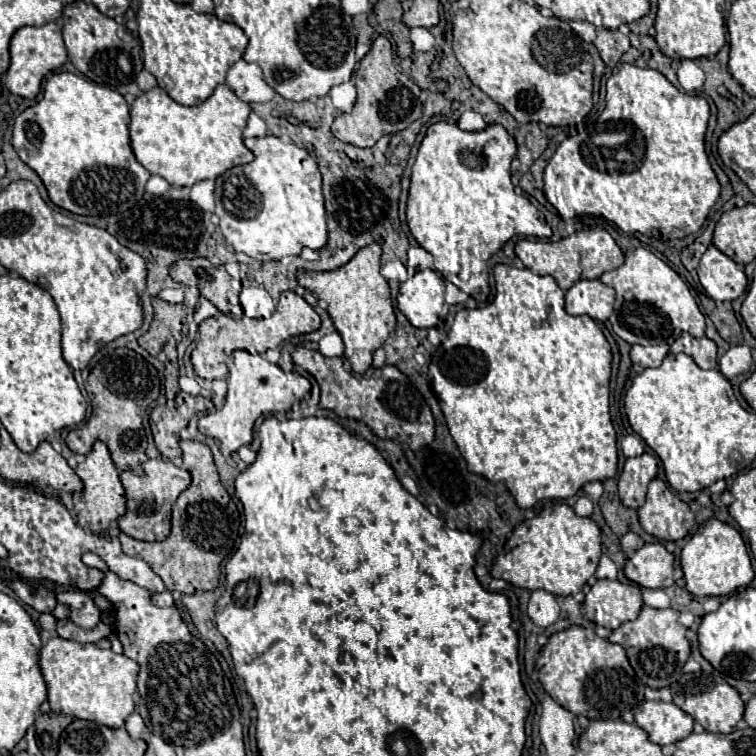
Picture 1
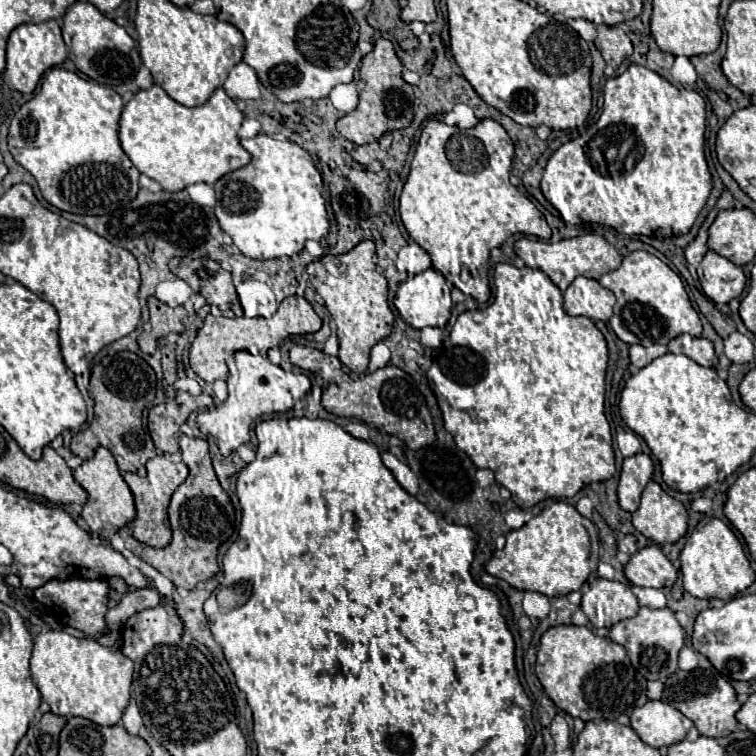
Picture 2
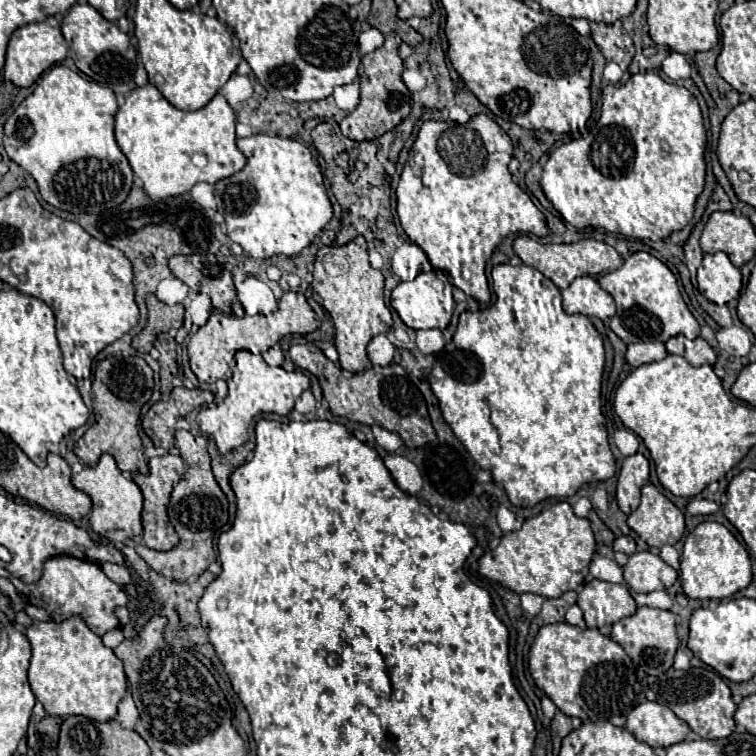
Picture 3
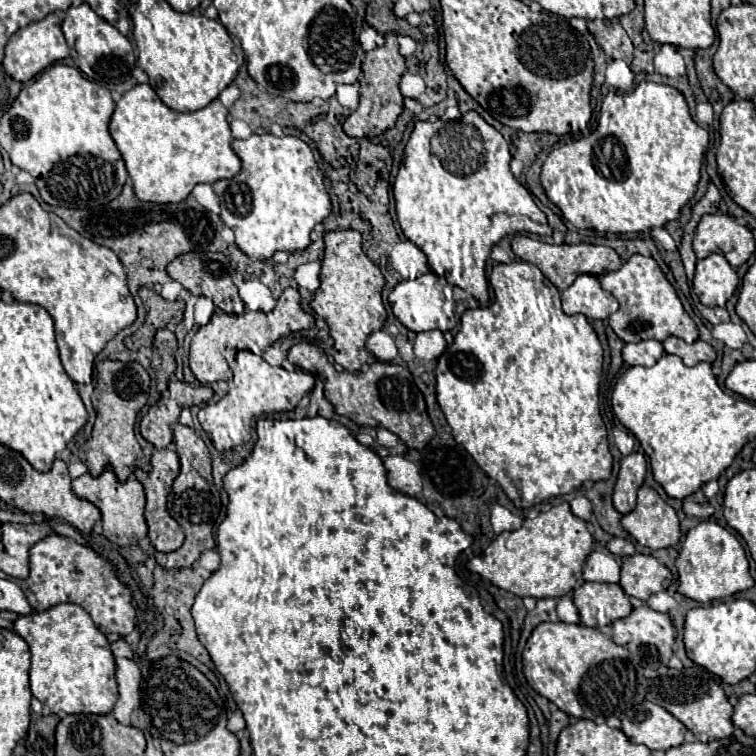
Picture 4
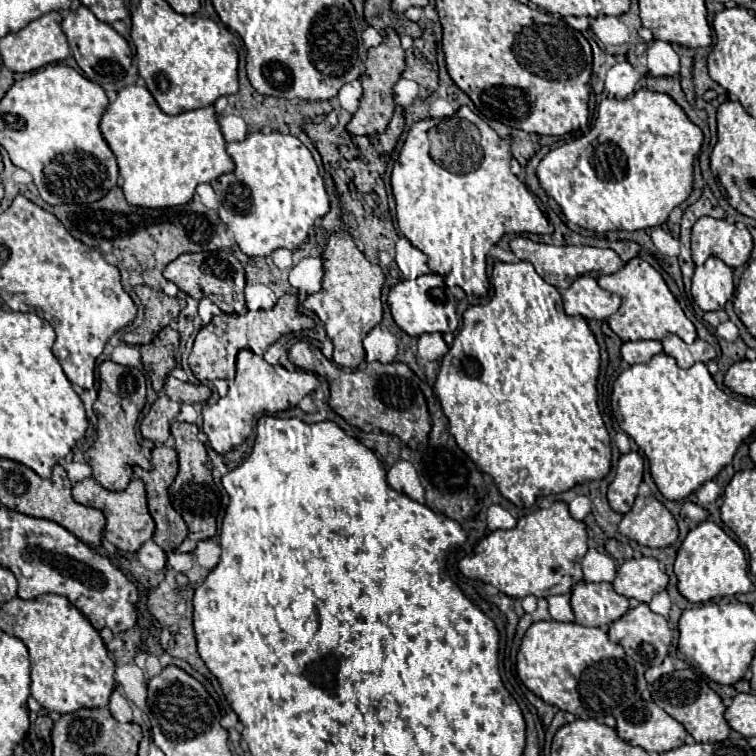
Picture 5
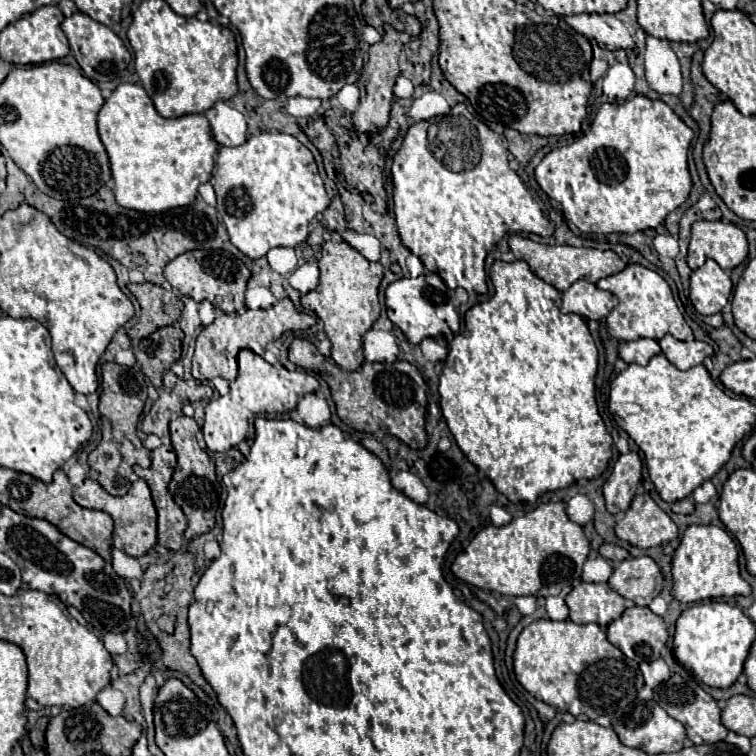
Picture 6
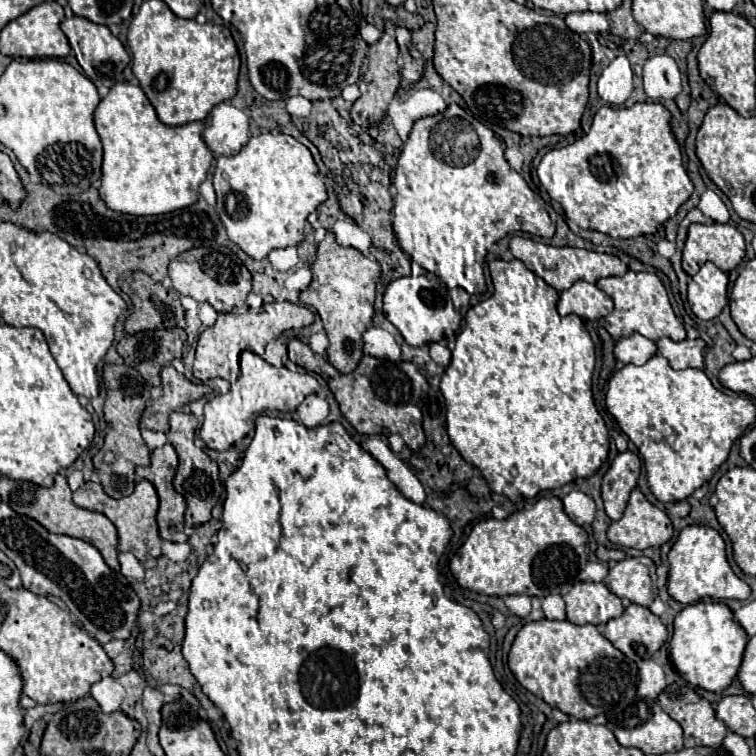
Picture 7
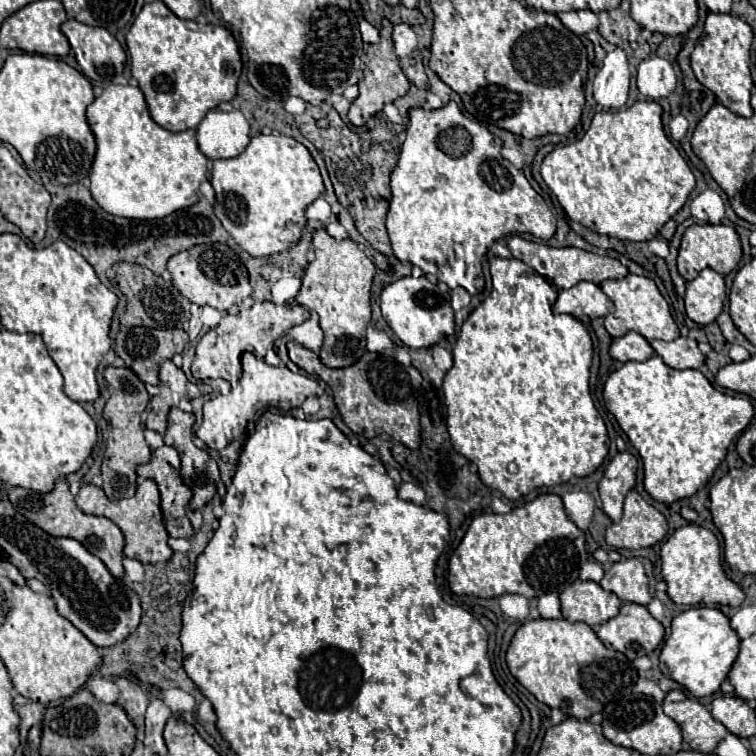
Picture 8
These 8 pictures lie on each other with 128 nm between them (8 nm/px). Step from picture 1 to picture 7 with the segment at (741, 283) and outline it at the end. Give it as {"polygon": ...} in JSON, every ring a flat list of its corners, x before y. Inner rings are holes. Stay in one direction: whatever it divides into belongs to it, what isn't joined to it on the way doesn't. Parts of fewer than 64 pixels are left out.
{"polygon":[[712,262,704,264,688,282,688,302,698,318,716,318,728,304,728,274]]}

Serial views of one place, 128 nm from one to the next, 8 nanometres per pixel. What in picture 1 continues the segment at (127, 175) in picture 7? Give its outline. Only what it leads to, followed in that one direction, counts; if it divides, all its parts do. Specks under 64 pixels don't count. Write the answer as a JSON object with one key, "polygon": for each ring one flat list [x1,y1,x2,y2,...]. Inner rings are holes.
{"polygon":[[226,84,196,106,174,102,160,86,140,94,130,106,130,138,136,160,152,174,162,176,172,186,192,186,200,180,216,180,228,168,248,164,254,154,244,146,242,130,250,114,250,104,240,100]]}

